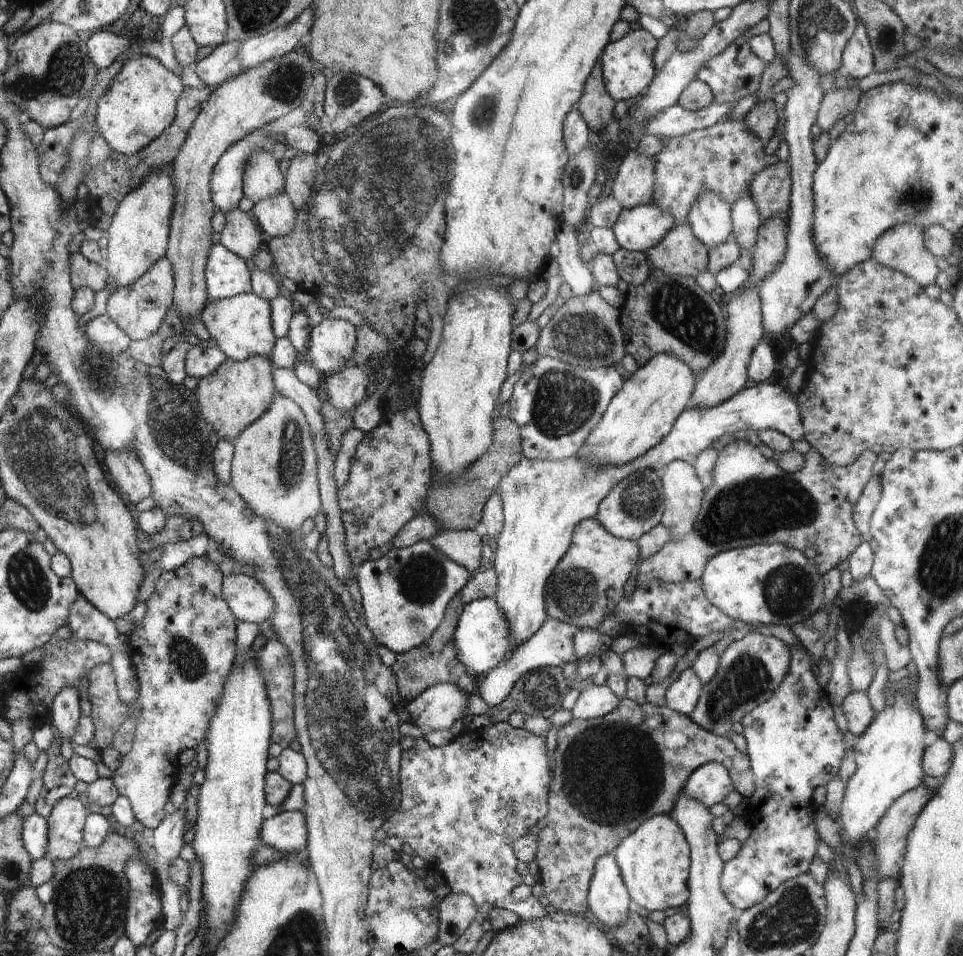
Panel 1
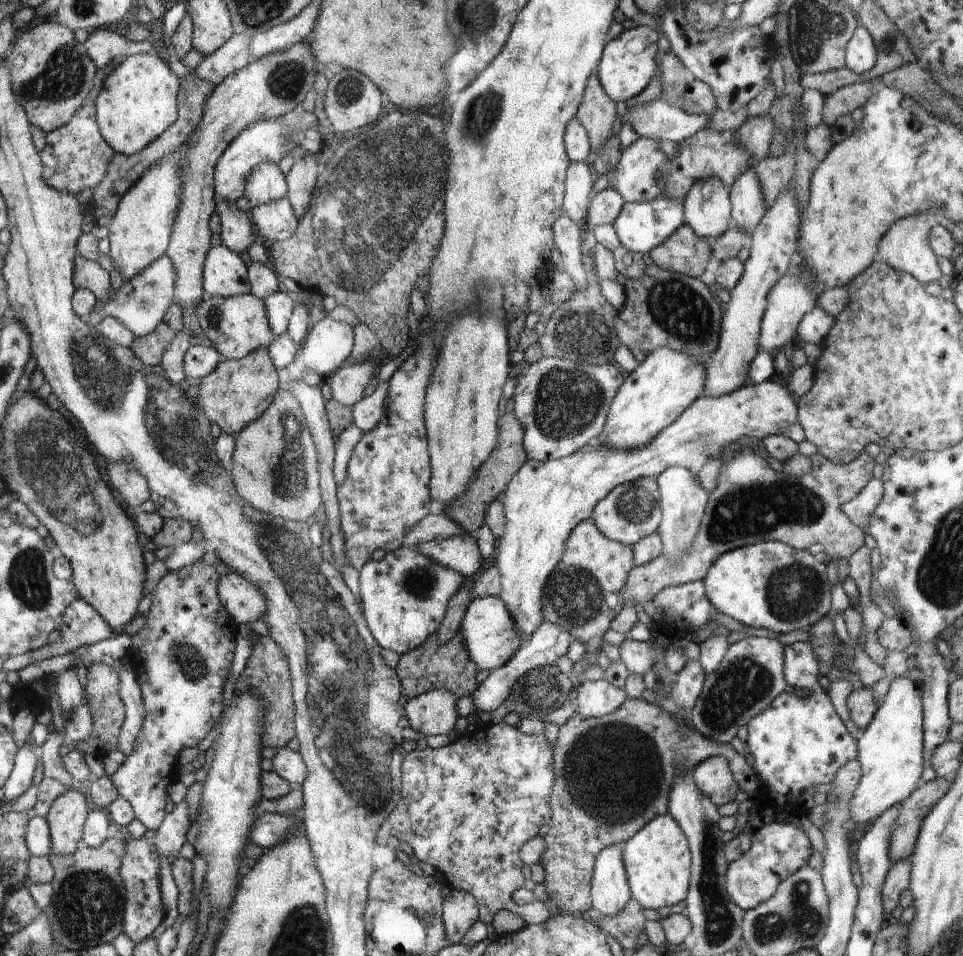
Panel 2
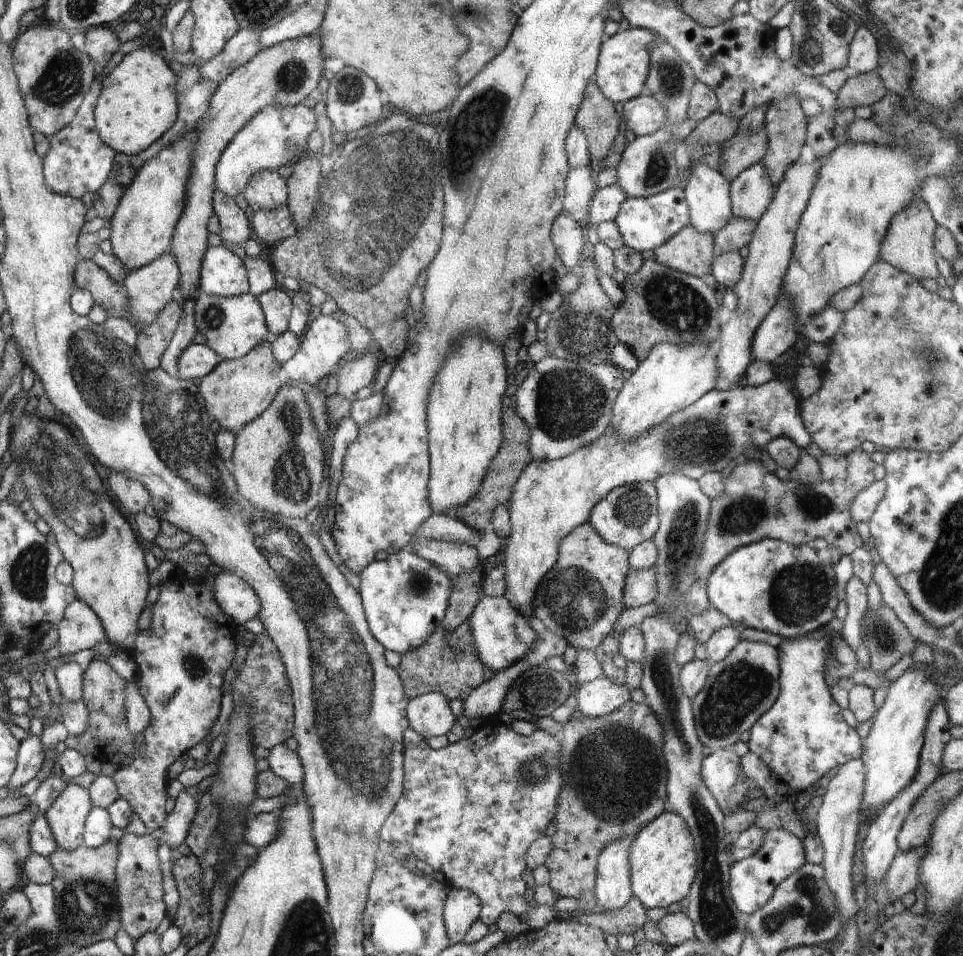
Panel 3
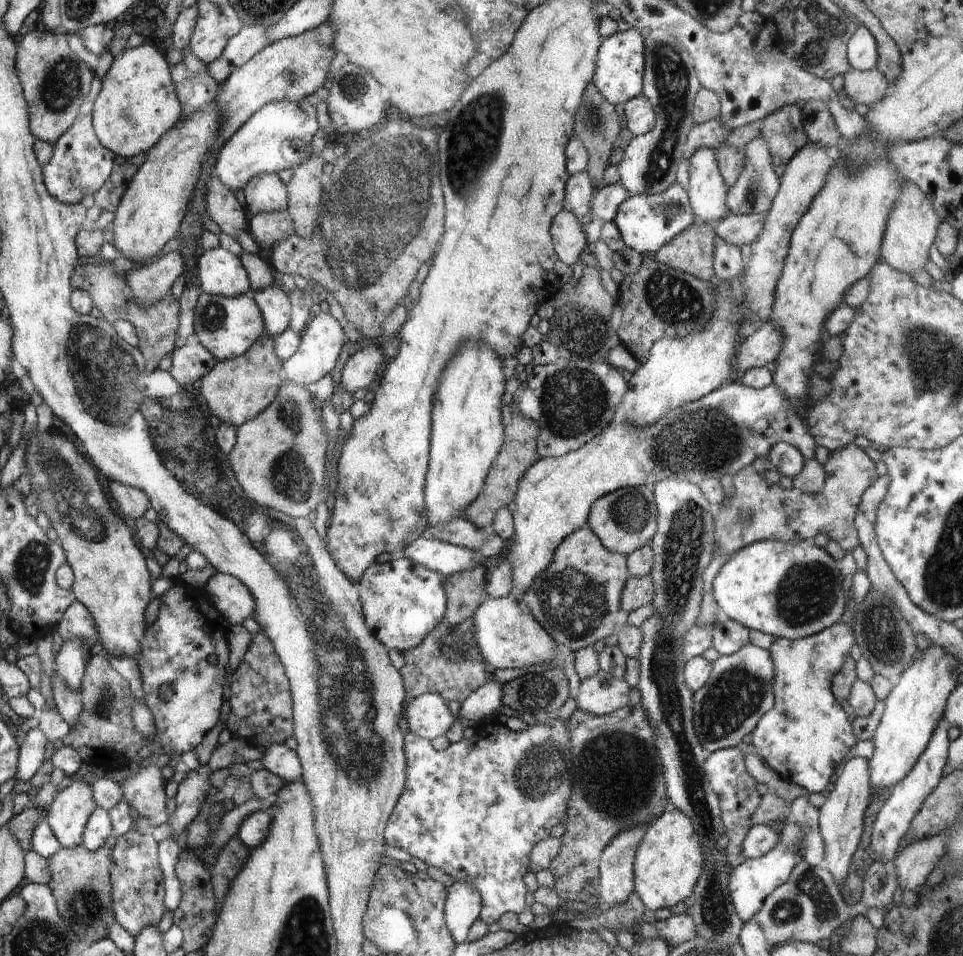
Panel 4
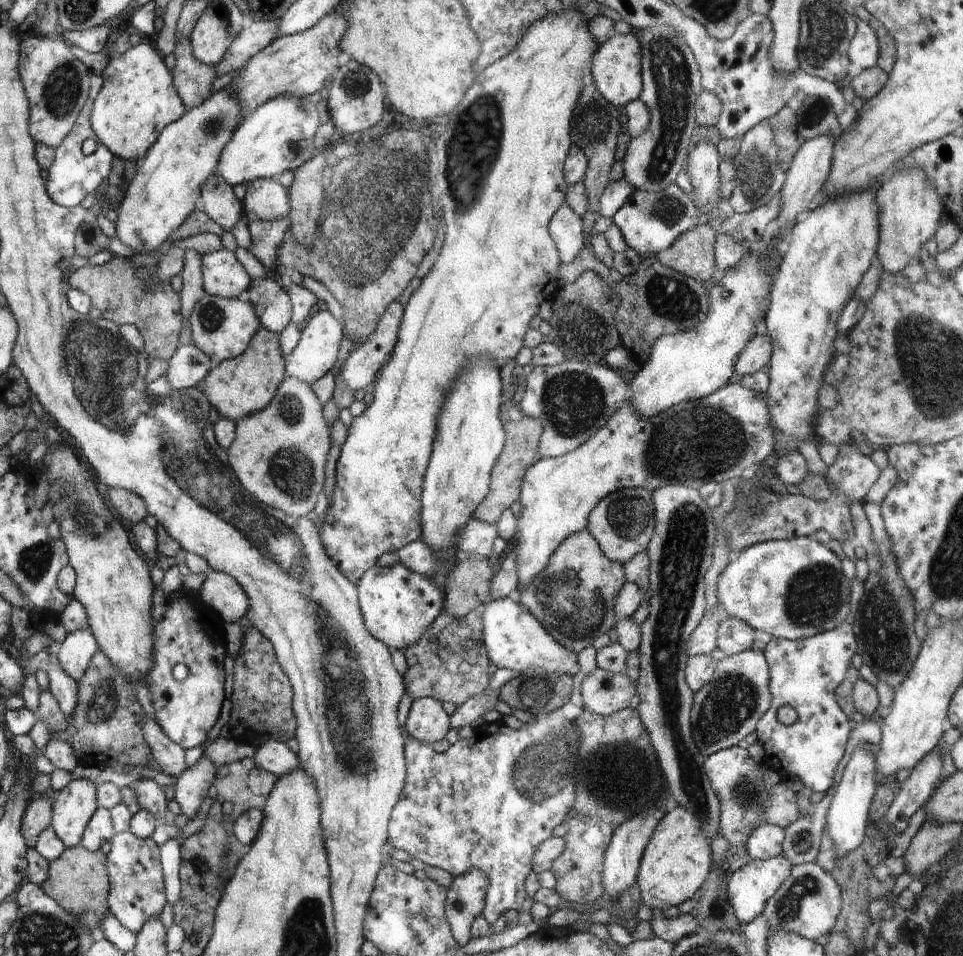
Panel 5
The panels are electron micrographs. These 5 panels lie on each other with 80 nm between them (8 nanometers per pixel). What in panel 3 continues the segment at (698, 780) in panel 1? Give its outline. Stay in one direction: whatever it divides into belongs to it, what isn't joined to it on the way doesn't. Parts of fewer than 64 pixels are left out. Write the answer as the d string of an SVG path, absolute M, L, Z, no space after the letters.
M728 748L706 754L701 764L701 777L725 816L742 809L743 803L748 802L748 791L754 786L742 772L740 758L734 749Z

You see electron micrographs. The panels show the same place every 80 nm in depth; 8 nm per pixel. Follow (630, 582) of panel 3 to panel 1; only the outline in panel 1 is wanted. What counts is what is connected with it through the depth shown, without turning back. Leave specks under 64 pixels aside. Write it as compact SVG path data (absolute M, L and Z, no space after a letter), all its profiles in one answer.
M736 438L726 445L722 451L717 451L718 459L714 464L714 482L704 490L702 506L696 522L682 538L671 540L656 554L646 558L636 570L636 583L646 586L652 580L662 582L686 582L686 580L699 580L704 573L708 560L720 552L753 545L784 544L792 549L804 553L810 546L816 546L817 557L812 560L818 572L824 575L832 568L850 557L850 554L862 544L862 536L856 530L852 514L856 502L860 499L864 486L872 477L873 464L877 455L867 449L860 454L849 466L832 466L824 458L810 448L803 455L804 465L794 473L785 473L775 461L768 460L756 446Z

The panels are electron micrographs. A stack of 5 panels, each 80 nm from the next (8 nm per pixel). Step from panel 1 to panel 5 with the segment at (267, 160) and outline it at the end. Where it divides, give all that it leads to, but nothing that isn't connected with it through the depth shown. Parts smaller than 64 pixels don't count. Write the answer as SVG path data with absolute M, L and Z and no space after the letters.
M272 179L251 182L244 197L244 212L248 224L289 216L290 205L286 190Z

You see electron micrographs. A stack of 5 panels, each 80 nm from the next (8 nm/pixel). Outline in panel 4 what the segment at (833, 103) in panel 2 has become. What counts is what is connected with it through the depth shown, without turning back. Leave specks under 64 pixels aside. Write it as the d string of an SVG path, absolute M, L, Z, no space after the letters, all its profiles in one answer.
M852 69L845 75L844 89L855 104L872 106L889 92L888 79L877 69L867 71Z

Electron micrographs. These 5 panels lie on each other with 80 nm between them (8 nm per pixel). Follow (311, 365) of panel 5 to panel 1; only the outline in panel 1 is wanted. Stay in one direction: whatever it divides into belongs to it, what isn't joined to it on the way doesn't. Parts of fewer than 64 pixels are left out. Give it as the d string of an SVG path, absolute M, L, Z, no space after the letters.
M329 317L311 328L309 348L303 359L327 377L353 363L358 344L358 327L343 319Z

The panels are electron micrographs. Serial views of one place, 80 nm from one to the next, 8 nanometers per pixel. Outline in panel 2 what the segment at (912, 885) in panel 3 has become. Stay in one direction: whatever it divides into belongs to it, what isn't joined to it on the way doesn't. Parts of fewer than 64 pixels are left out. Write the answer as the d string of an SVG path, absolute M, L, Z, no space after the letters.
M910 857L891 866L882 886L882 908L888 918L899 906L900 894L903 890L909 890L908 886L910 886Z

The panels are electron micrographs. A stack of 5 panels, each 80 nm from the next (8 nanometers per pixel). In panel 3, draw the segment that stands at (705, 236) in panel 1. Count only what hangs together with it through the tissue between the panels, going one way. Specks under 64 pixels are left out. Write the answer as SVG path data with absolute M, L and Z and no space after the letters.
M706 161L693 164L683 189L694 228L715 234L732 218L729 183Z

